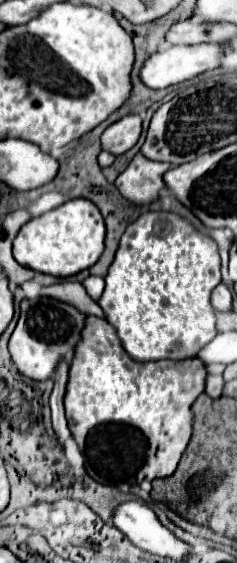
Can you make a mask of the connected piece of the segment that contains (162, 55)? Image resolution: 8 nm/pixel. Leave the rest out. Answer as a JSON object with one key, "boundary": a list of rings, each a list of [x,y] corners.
{"boundary":[[[220,44],[170,46],[148,56],[140,70],[140,80],[152,90],[162,90],[216,68],[216,60],[220,56]]]}

